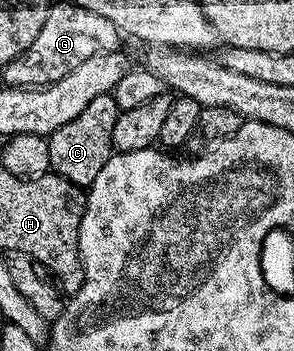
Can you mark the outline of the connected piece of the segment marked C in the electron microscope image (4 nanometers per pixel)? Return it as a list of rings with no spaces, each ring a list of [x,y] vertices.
[[[112,94],[95,96],[75,120],[63,124],[49,139],[49,168],[52,173],[65,178],[73,186],[87,188],[99,176],[103,164],[115,153],[113,148],[113,129],[119,111]]]

